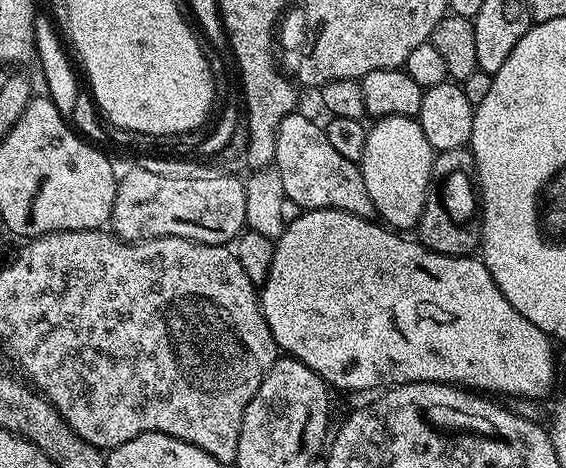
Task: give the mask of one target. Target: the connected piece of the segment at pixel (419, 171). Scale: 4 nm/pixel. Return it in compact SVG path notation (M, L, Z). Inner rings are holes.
M394 115L375 119L370 124L363 158L358 165L365 177L365 189L369 189L375 214L386 226L400 233L410 232L410 227L411 230L418 228L419 218L425 209L435 156L436 152L431 150L418 118Z

